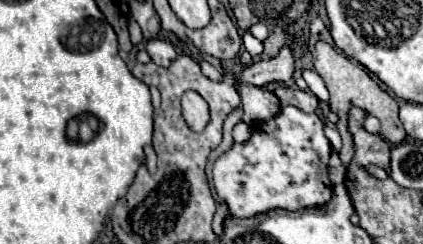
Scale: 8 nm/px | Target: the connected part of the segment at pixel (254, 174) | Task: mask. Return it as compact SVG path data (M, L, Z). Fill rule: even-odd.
M282 105L277 117L263 122L247 143L233 145L215 161L213 181L217 193L227 201L231 215L241 219L273 209L299 211L319 207L333 193L333 187L325 181L330 156L331 143L323 133L321 119L315 113Z

